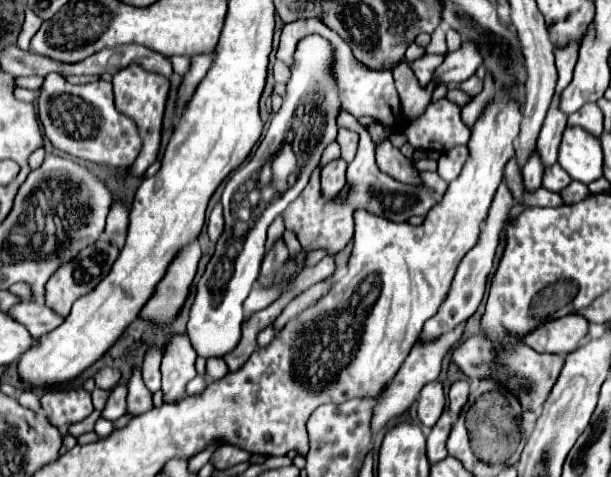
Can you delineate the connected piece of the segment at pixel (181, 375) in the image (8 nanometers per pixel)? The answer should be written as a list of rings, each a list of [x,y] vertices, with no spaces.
[[[175,335],[165,349],[161,365],[161,391],[165,403],[179,403],[185,397],[185,385],[195,377],[195,349],[187,335]]]

